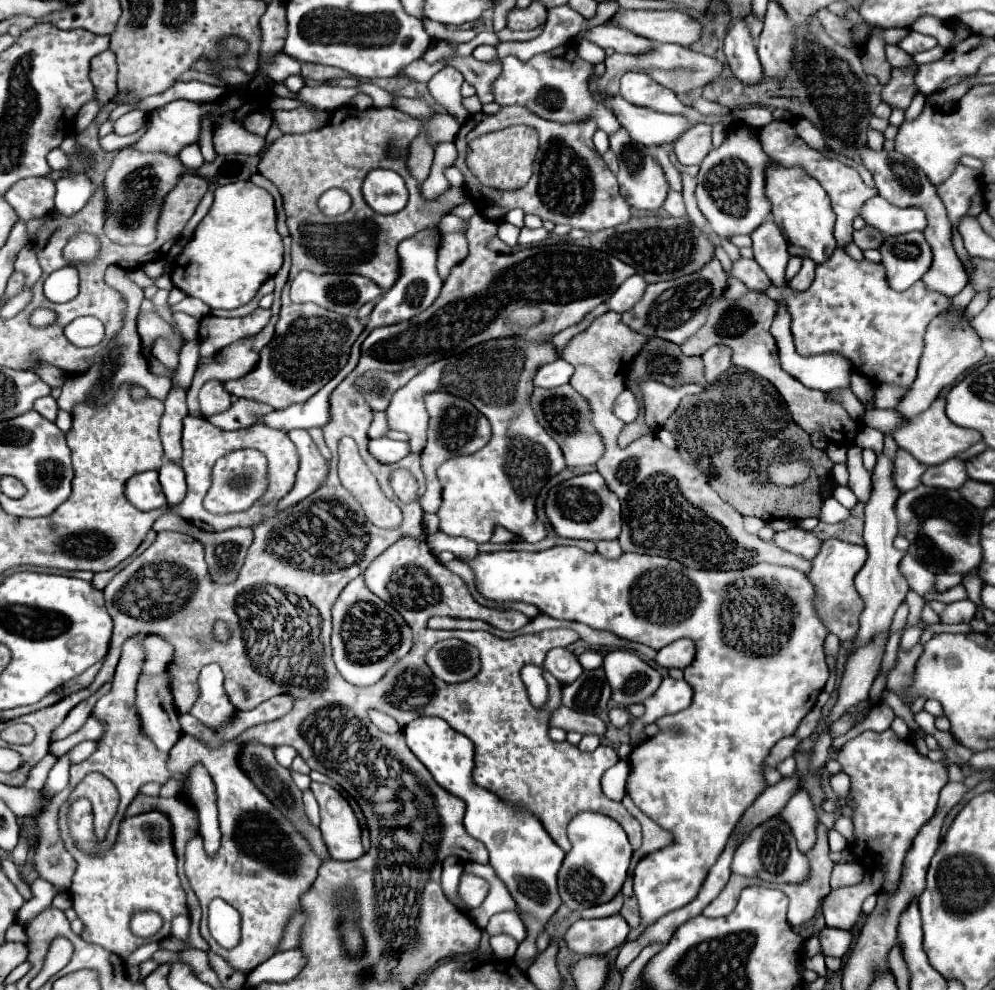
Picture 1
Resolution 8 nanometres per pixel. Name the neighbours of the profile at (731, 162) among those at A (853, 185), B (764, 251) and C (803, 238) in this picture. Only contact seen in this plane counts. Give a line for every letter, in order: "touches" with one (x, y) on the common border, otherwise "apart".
A: touches (763, 148)
B: touches (760, 224)
C: touches (765, 191)

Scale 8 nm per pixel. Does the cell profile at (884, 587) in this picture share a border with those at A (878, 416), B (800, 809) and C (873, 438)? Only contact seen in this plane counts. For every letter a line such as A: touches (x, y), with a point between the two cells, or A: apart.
A: touches (893, 439)
B: apart
C: touches (883, 446)

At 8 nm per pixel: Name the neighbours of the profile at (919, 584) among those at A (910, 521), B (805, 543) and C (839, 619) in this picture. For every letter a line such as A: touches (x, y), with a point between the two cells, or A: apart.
A: touches (921, 563)
B: apart
C: apart

